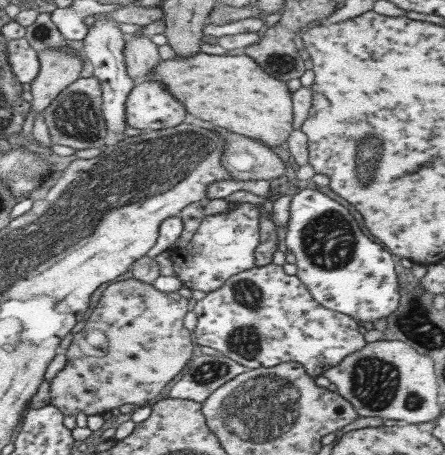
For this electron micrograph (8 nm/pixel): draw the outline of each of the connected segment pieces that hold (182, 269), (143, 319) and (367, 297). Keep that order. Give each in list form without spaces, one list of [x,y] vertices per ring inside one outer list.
[[[250,202],[238,203],[222,213],[202,219],[198,230],[185,248],[170,253],[176,277],[186,288],[214,292],[230,276],[256,267],[254,252],[260,244],[260,207]]]
[[[134,277],[109,285],[82,332],[106,332],[110,342],[92,342],[92,346],[84,346],[82,356],[76,344],[78,340],[71,342],[65,351],[64,368],[51,380],[49,404],[66,416],[80,412],[86,416],[102,415],[122,404],[145,406],[194,357],[192,334],[184,327],[184,316],[192,305],[193,301],[182,297],[178,291],[162,292],[152,283]]]
[[[308,188],[293,197],[289,211],[285,243],[296,258],[295,275],[312,293],[312,298],[324,307],[350,315],[364,324],[366,321],[374,324],[376,320],[392,315],[400,304],[395,256],[364,235],[348,208],[329,198],[322,190]]]

